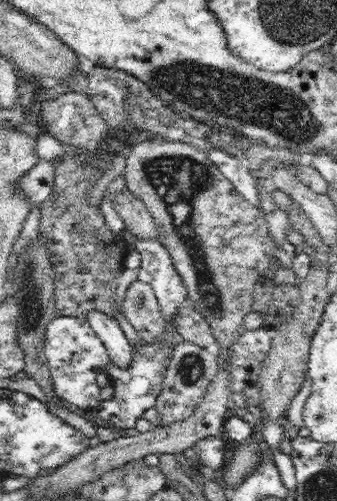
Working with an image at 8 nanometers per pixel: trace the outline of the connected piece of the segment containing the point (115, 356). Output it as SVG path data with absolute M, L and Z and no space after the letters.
M88 311L84 317L88 325L102 340L109 359L118 368L129 369L133 363L132 345L124 335L116 317L110 317L101 311Z

